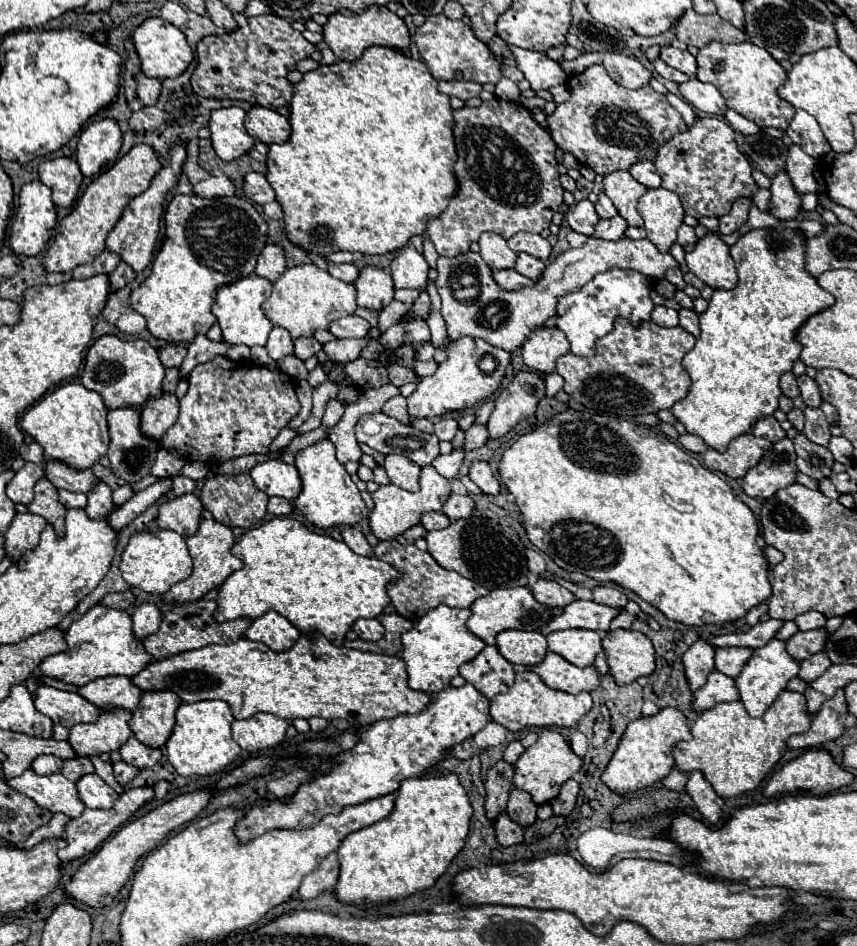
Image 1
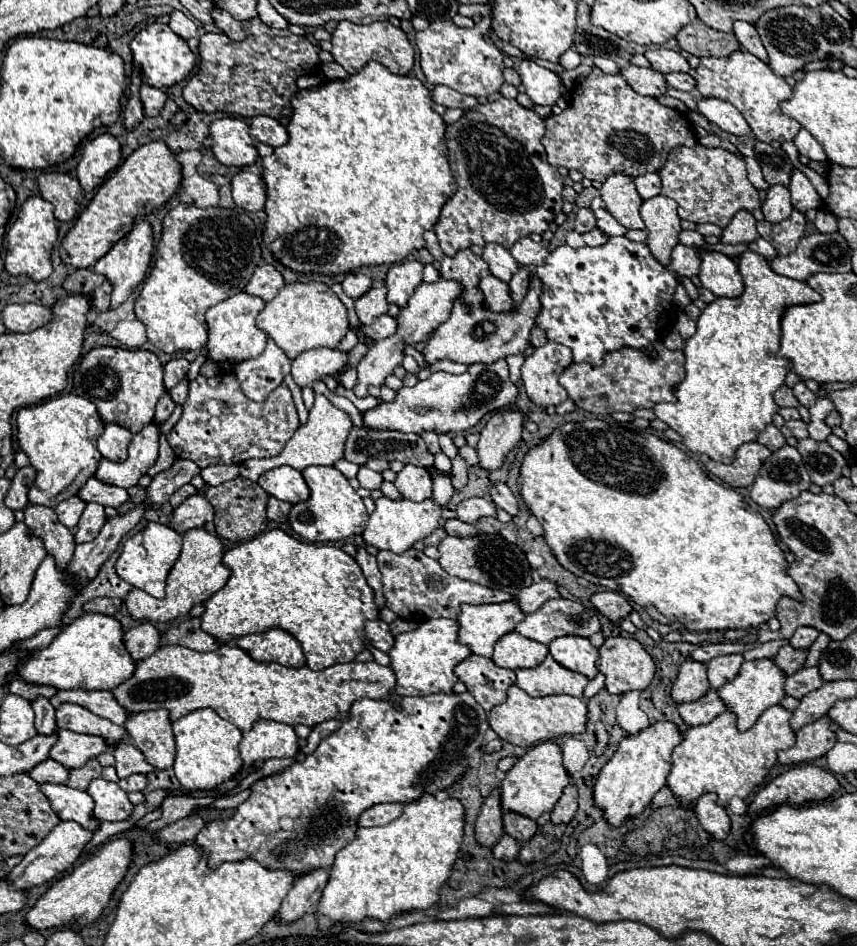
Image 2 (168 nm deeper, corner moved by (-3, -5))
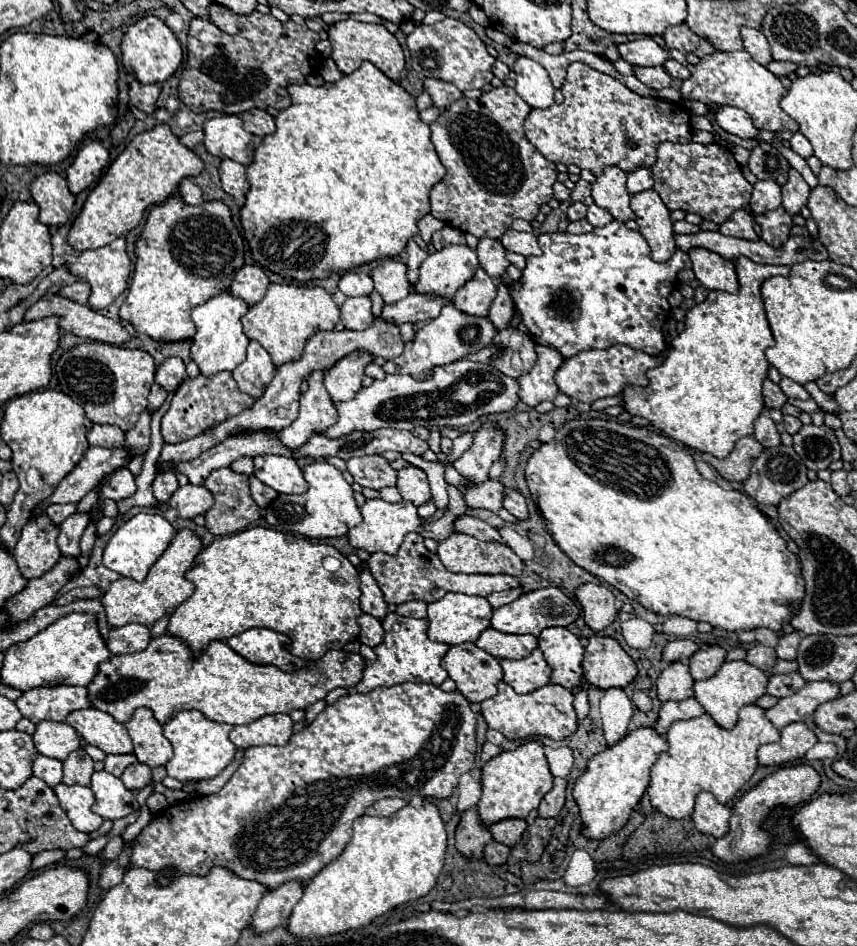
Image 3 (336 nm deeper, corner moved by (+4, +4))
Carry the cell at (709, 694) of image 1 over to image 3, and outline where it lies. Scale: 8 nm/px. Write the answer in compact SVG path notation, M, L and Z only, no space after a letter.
M686 698L682 702L664 702L660 708L660 714L658 714L658 720L654 724L654 730L660 736L666 736L672 722L698 718L702 714L704 714L704 708L698 704L696 698Z

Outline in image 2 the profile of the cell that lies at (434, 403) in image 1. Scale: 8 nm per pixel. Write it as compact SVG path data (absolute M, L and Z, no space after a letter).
M499 359L491 365L475 363L461 375L451 375L445 371L435 371L429 379L419 381L413 387L403 387L397 391L393 403L379 403L375 409L363 415L365 427L371 429L393 429L403 433L449 433L449 431L467 431L477 425L485 413L503 409L517 399L517 387L509 381L509 369L505 359Z

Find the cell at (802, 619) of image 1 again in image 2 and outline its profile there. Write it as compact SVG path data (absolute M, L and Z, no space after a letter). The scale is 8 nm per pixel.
M799 627L793 637L789 639L789 643L795 647L795 649L801 649L801 647L811 647L811 643L819 637L819 631L815 631L815 627Z

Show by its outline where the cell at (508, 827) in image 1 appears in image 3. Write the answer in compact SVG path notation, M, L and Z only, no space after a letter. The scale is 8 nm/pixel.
M490 842L490 844L484 848L484 860L486 860L490 866L502 866L502 864L506 864L508 856L510 856L510 848L504 846L504 844Z

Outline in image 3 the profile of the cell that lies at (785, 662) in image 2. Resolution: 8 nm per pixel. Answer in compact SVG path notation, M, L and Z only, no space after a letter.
M754 644L752 648L748 648L746 662L760 668L760 670L764 670L764 672L770 672L770 668L776 664L776 652L770 646Z

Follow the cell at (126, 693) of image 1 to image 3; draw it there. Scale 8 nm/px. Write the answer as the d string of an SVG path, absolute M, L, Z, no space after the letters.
M46 686L26 690L16 702L24 718L38 724L42 720L64 722L74 710L88 708L88 690L82 686Z

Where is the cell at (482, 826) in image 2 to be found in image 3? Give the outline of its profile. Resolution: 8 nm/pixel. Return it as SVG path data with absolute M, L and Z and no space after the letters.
M476 808L462 814L460 826L456 828L456 848L468 860L480 860L484 846L492 842L490 830L482 824Z

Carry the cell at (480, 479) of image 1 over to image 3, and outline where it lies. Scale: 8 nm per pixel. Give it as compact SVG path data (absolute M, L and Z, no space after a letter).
M506 490L504 496L504 508L514 514L518 520L526 520L528 518L528 508L526 508L526 500L520 492L516 490Z

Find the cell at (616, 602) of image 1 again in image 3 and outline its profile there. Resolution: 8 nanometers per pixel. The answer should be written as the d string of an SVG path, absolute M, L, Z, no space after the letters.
M584 584L576 590L576 600L582 606L582 616L594 632L604 630L618 616L614 594L602 584Z

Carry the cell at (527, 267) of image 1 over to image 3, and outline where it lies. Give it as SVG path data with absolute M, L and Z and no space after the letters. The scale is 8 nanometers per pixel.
M498 284L498 294L492 300L490 310L488 310L488 320L494 324L496 330L504 330L510 326L512 316L514 316L514 306L512 306L508 288L504 284Z

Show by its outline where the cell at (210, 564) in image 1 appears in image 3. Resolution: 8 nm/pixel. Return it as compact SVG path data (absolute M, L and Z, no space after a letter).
M180 530L174 536L172 544L158 558L158 562L150 568L144 582L136 582L132 578L124 578L124 576L114 580L110 584L110 588L106 590L106 594L102 596L102 606L106 610L108 626L120 628L130 622L152 626L156 620L174 612L194 592L194 584L188 582L184 578L184 574L186 574L186 570L190 570L194 566L194 560L196 560L196 554L200 552L200 548L202 548L202 544L200 544L198 536L194 536L190 530Z

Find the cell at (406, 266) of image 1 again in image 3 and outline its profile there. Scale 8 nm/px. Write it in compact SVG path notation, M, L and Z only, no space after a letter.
M384 258L372 272L374 288L382 296L384 304L396 304L410 294L410 282L406 278L406 264Z

